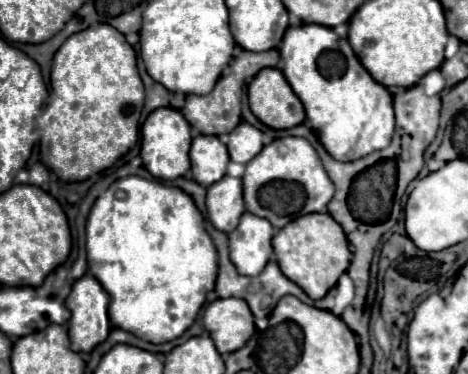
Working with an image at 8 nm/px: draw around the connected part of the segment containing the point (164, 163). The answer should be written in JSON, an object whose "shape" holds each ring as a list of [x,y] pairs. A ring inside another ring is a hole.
{"shape":[[[175,108],[153,110],[141,126],[141,158],[145,168],[159,180],[175,180],[189,170],[191,126]]]}

